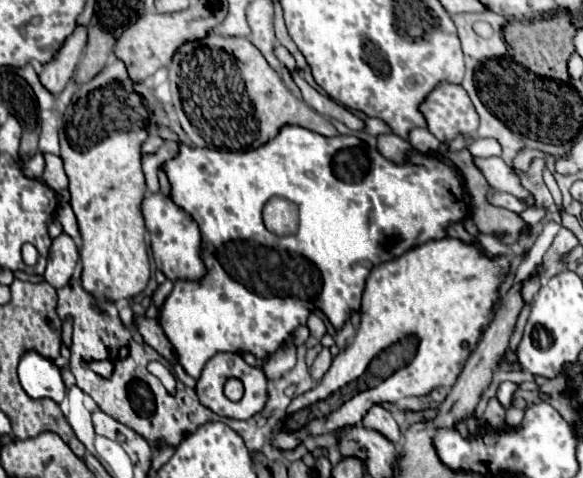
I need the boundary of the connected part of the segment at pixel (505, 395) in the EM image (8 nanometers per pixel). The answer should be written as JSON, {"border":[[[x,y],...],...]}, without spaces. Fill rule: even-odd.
{"border":[[[501,383],[497,390],[497,397],[499,397],[499,403],[505,407],[505,409],[509,409],[513,403],[515,403],[515,391],[517,391],[519,387],[517,385],[513,385],[513,383]]]}

